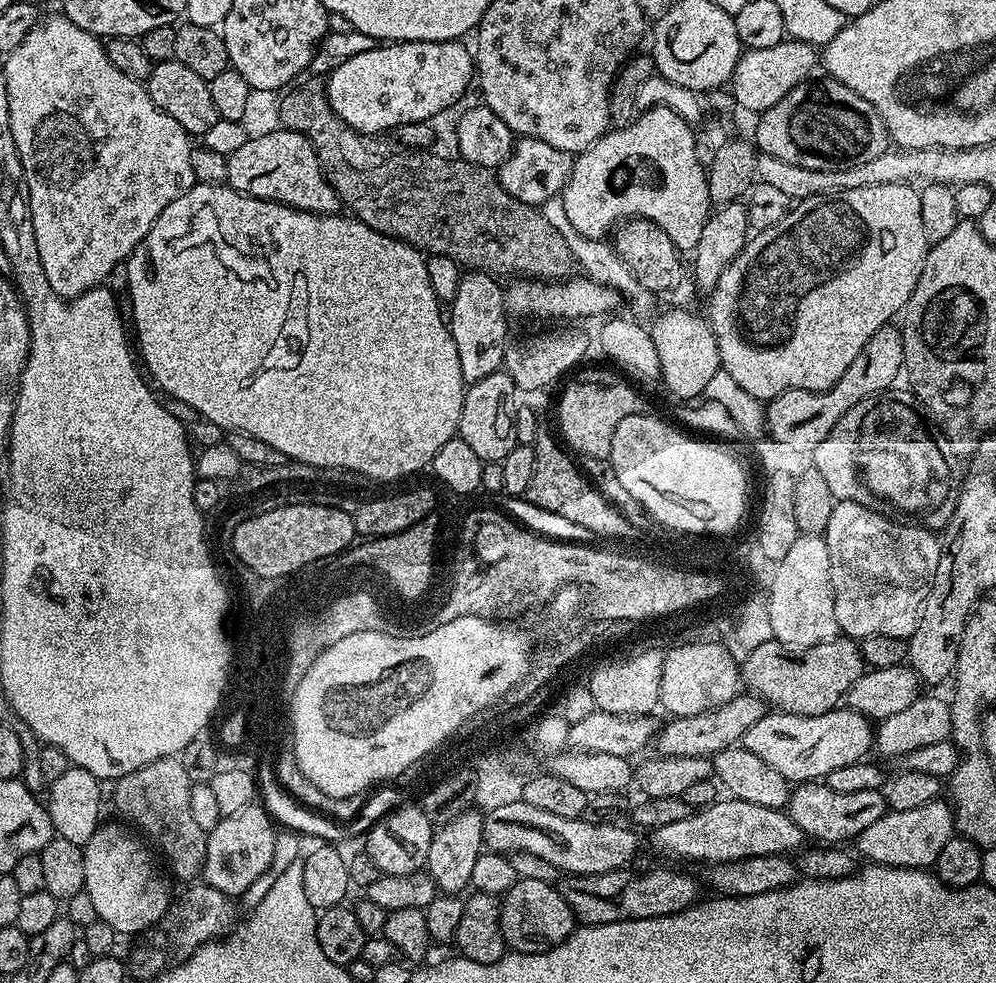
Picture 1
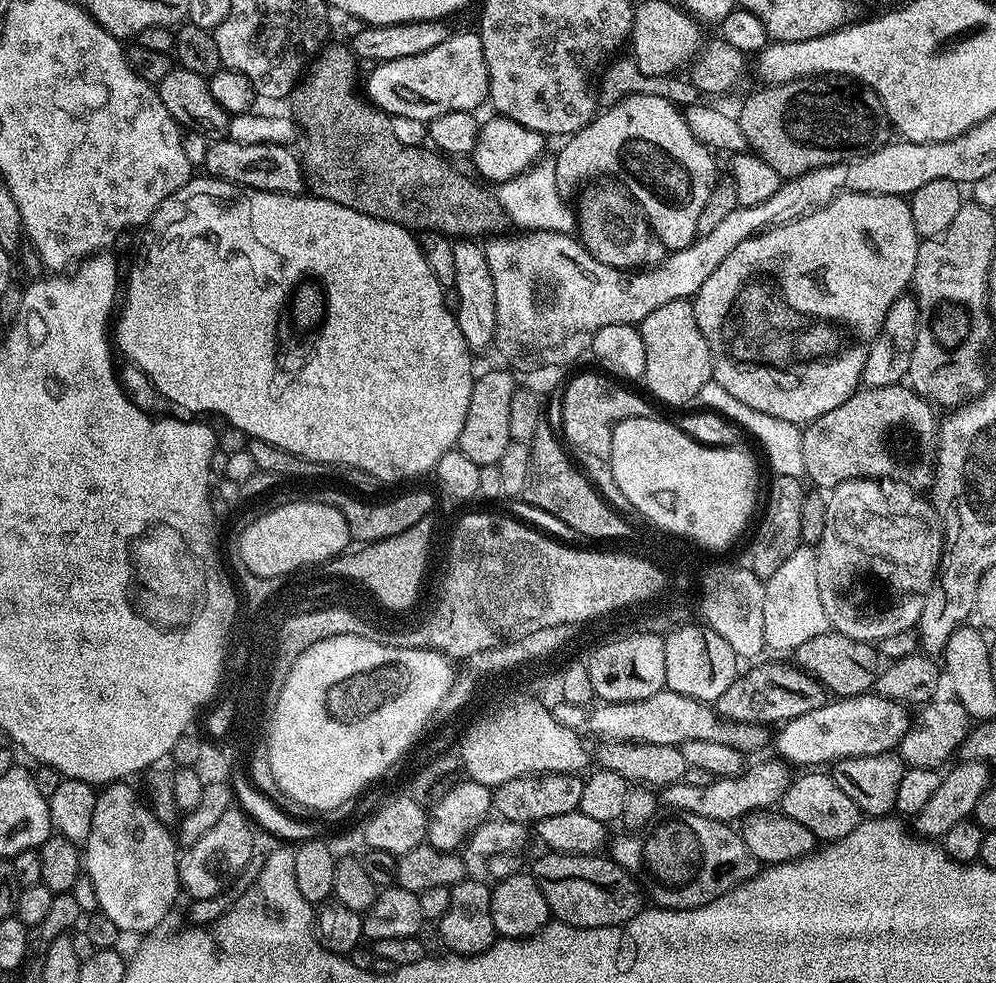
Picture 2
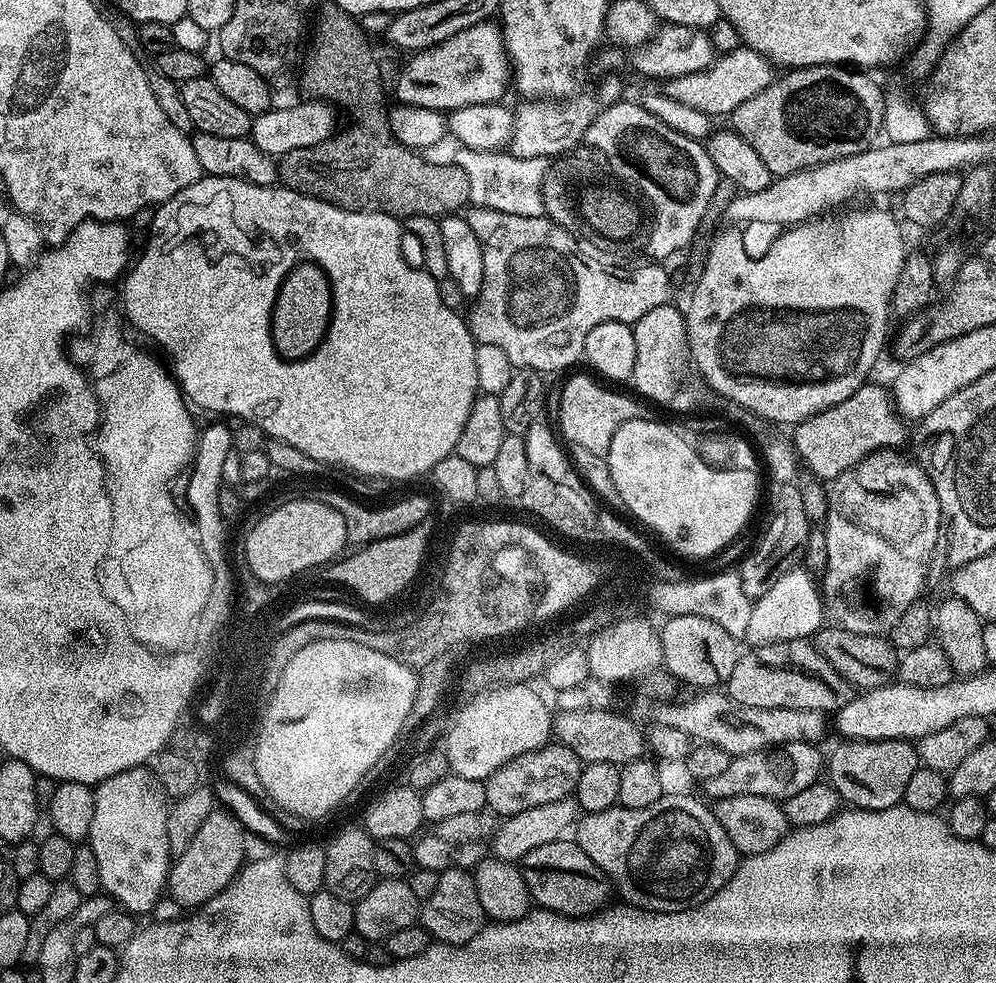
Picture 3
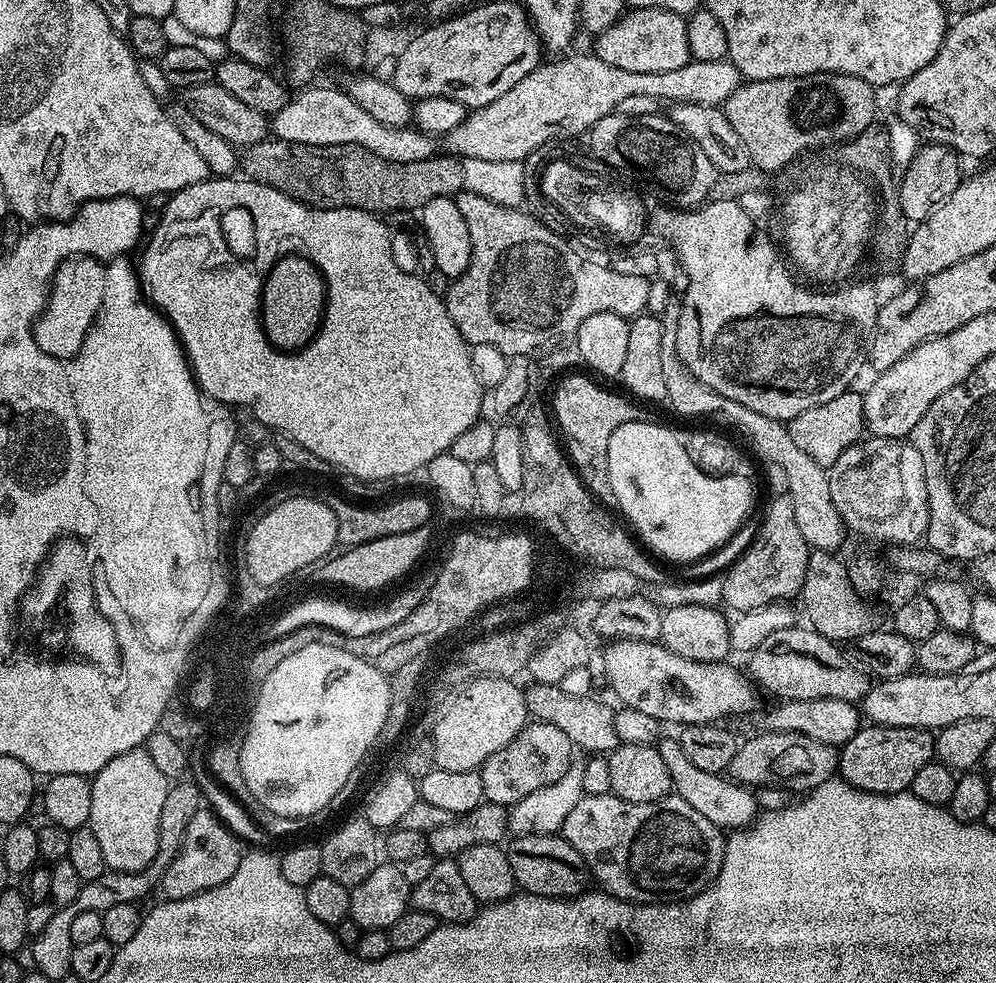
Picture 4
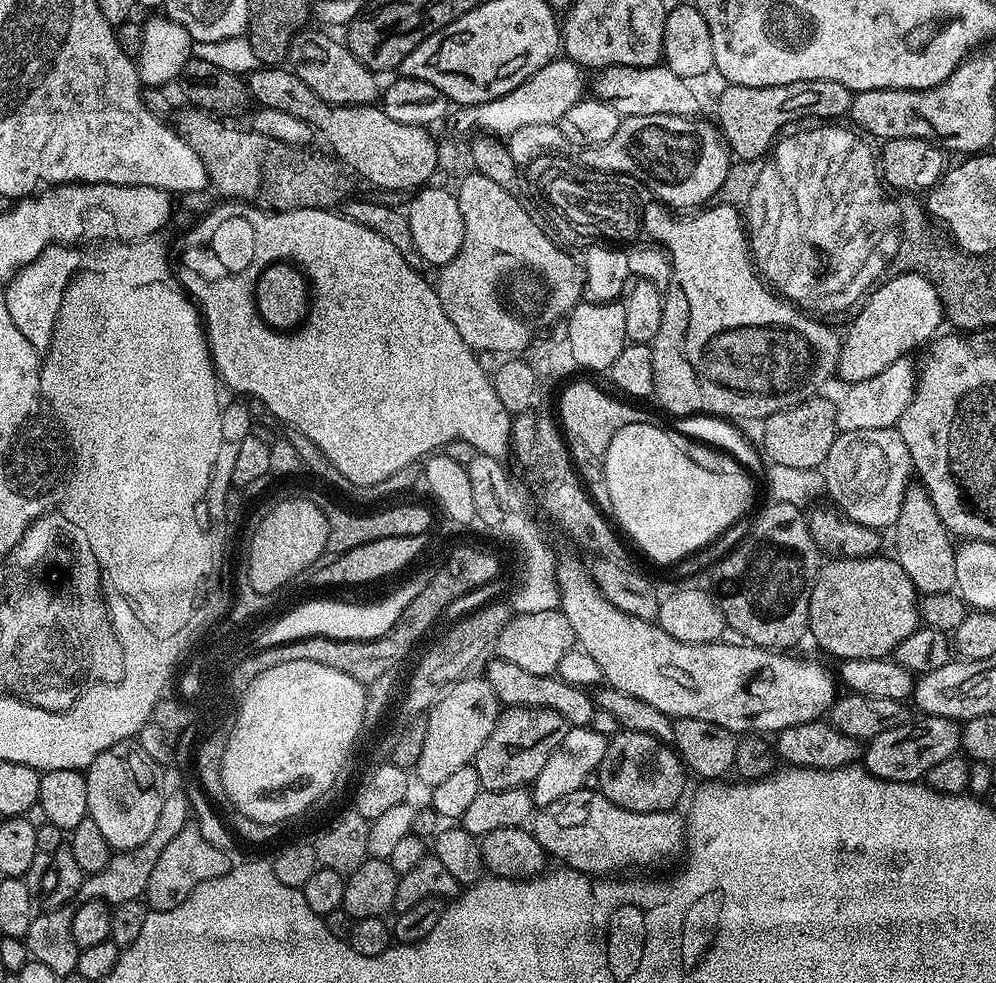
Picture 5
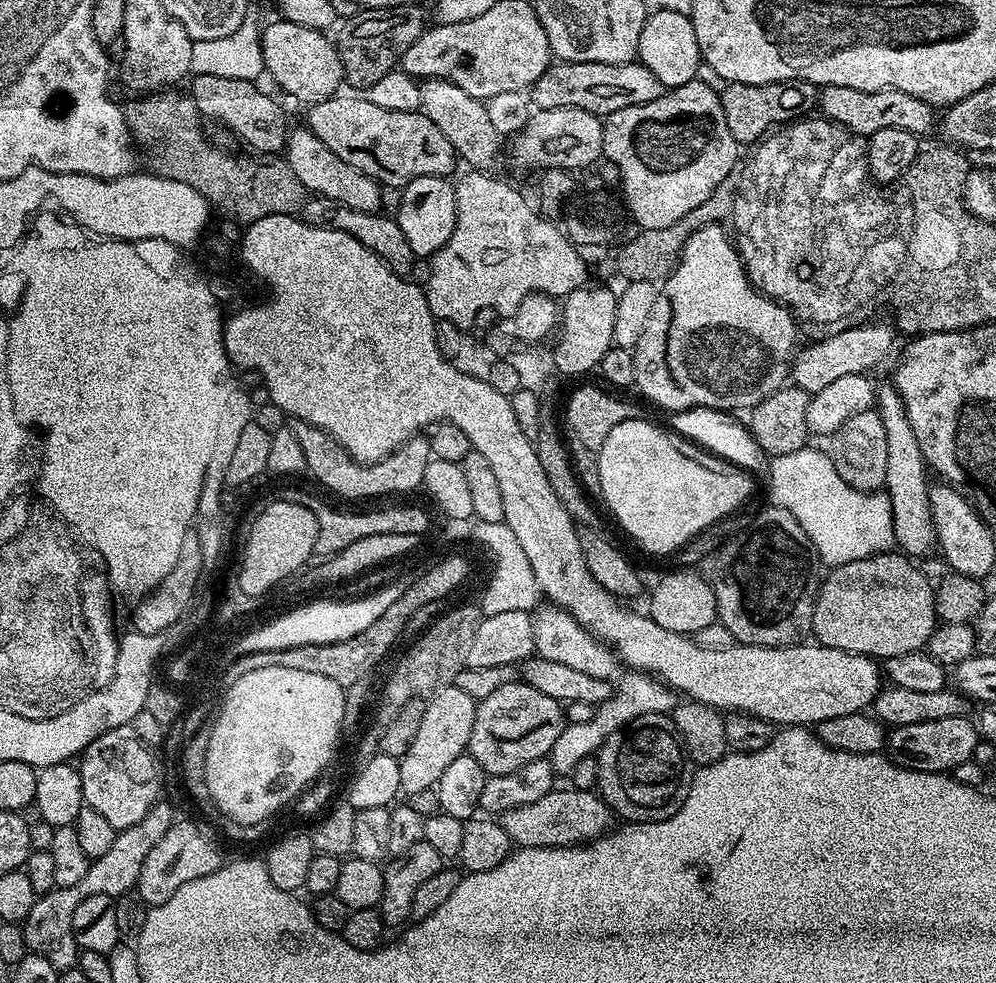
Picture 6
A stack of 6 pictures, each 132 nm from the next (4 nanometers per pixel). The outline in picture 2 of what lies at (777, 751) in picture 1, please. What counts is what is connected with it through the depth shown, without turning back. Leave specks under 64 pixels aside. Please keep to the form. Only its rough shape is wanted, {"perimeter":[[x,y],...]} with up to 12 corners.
{"perimeter":[[836,698],[775,733],[779,759],[828,766],[892,752],[905,705]]}

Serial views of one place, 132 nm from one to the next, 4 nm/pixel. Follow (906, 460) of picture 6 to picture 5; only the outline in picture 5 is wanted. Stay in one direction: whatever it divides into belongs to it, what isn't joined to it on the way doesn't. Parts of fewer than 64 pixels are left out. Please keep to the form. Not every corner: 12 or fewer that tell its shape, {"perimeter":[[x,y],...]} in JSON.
{"perimeter":[[910,486],[894,558],[917,593],[956,587],[957,545],[928,491]]}

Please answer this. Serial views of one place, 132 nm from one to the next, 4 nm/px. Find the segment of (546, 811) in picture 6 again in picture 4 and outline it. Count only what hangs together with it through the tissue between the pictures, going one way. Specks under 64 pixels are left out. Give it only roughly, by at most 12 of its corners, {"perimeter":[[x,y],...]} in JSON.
{"perimeter":[[675,794],[584,795],[562,835],[609,896],[678,904],[725,833]]}

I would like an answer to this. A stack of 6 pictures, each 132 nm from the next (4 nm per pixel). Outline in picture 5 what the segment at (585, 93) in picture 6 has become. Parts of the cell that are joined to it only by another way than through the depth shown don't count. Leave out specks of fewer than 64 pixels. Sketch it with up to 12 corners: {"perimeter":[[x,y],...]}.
{"perimeter":[[663,63],[610,66],[595,99],[622,118],[701,115],[691,83]]}

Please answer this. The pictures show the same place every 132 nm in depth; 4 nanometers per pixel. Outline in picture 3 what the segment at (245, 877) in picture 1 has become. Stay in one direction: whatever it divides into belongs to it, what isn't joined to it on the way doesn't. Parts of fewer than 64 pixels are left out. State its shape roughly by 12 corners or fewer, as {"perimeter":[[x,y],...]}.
{"perimeter":[[213,807],[171,861],[167,895],[195,910],[246,863],[246,830]]}

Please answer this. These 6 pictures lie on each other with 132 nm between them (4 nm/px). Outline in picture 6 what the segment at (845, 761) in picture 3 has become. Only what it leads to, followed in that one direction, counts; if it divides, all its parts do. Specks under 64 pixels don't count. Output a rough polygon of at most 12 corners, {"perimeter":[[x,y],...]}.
{"perimeter":[[968,716],[898,726],[886,755],[900,768],[951,773],[972,759]]}

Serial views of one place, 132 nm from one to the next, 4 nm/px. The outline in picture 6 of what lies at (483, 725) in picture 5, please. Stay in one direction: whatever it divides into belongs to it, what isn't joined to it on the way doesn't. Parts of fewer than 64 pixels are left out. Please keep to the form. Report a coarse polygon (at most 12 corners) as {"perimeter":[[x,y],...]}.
{"perimeter":[[455,687],[424,709],[399,757],[401,793],[435,788],[467,753],[477,700]]}

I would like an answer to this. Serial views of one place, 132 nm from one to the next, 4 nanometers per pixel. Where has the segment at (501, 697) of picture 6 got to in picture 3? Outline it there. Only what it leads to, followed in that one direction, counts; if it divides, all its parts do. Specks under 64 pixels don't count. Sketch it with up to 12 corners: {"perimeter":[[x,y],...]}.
{"perimeter":[[550,742],[494,770],[487,811],[500,818],[569,799],[582,761]]}

